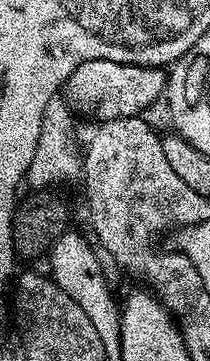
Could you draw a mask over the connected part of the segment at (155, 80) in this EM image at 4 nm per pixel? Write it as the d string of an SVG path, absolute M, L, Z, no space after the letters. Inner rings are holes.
M96 60L75 66L75 74L67 78L63 95L70 110L78 117L90 116L93 122L104 122L115 118L140 116L157 99L167 92L167 72L164 67L151 64L128 64Z

